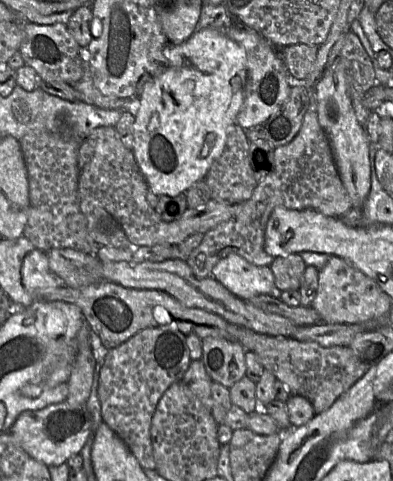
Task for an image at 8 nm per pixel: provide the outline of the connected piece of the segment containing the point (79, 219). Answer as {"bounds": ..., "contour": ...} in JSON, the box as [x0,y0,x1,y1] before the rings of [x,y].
{"bounds":[19,126,241,256],"contour":[[[112,126],[92,130],[81,142],[50,133],[29,134],[19,142],[29,184],[29,213],[23,237],[44,252],[55,248],[71,248],[96,256],[100,246],[115,248],[159,244],[174,246],[193,234],[206,234],[219,224],[232,219],[239,211],[241,203],[210,199],[199,208],[189,207],[175,221],[164,221],[147,201],[149,186],[132,150],[123,144],[119,133]]]}

